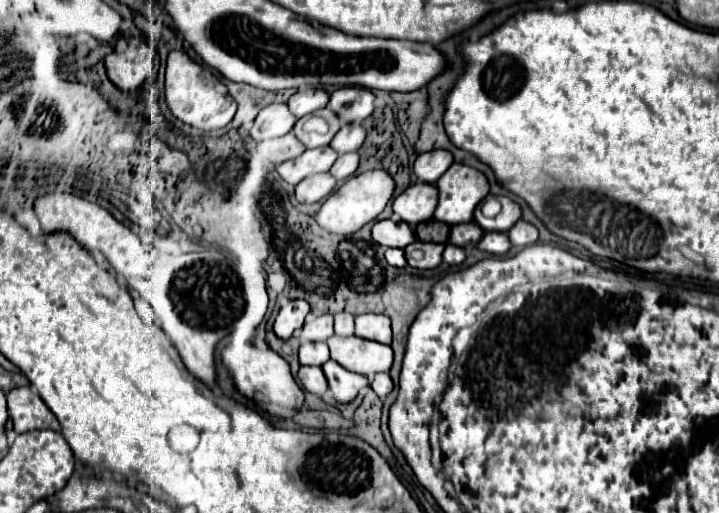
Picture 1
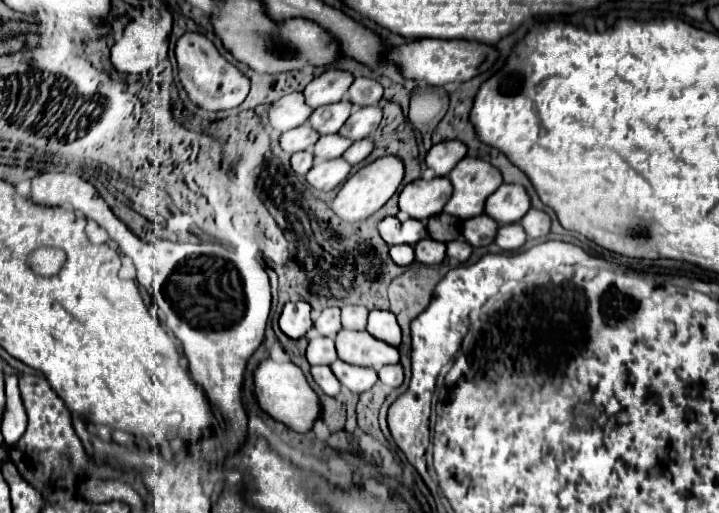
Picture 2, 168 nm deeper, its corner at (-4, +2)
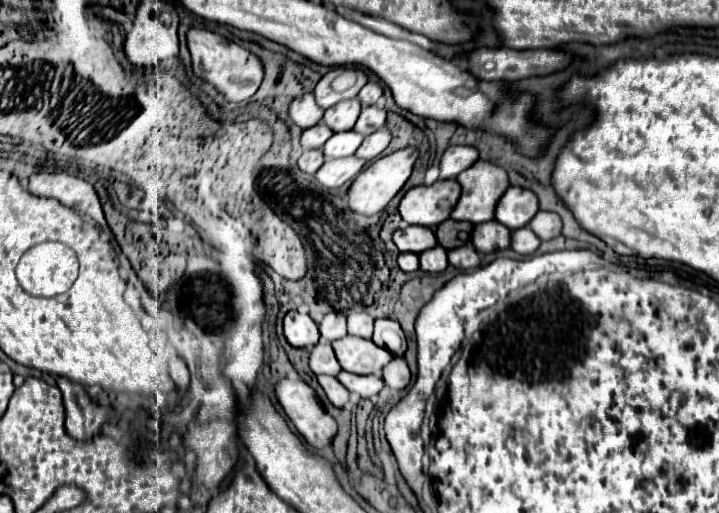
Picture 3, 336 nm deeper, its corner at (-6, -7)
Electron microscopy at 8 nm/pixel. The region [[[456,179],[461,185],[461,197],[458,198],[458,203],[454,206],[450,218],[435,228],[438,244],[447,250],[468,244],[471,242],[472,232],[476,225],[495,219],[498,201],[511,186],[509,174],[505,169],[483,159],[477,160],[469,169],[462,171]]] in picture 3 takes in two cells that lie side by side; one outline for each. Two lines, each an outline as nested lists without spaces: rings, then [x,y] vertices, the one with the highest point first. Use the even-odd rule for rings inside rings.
[[[479,159],[456,177],[461,185],[461,197],[450,218],[474,226],[495,219],[498,201],[511,186],[509,174],[490,161]]]
[[[448,218],[435,228],[435,235],[443,249],[456,249],[471,242],[474,227],[473,223]]]

